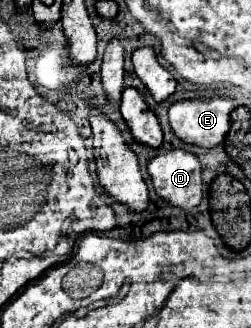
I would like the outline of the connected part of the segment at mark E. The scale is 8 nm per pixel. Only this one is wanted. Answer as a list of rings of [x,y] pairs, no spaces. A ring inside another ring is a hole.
[[[231,98],[181,100],[169,108],[169,126],[181,142],[213,148],[223,144],[231,128],[229,114],[235,108]]]

